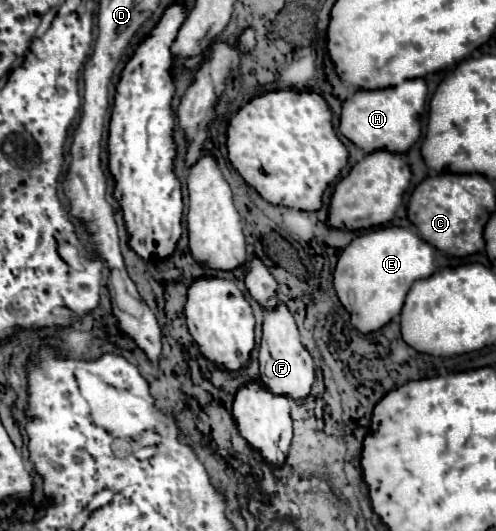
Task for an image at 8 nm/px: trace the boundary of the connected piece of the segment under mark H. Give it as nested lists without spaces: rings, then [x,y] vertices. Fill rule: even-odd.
[[[410,79],[402,85],[376,91],[356,91],[352,99],[342,103],[340,133],[366,155],[374,151],[406,153],[420,137],[420,113],[426,103],[424,79]]]

